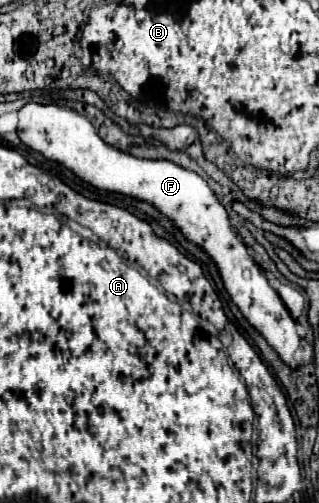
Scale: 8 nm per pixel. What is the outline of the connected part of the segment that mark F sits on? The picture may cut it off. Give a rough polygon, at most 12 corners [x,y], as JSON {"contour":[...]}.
{"contour":[[28,102],[20,140],[100,190],[150,202],[212,256],[288,368],[294,318],[198,174],[114,148],[86,116]]}

